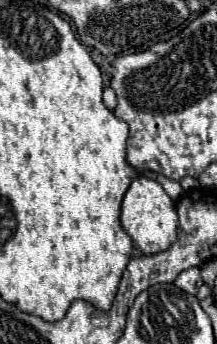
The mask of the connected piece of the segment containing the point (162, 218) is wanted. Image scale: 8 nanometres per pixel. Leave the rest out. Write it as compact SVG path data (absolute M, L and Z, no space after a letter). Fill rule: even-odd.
M136 177L130 183L130 189L124 195L122 201L122 227L132 237L132 241L144 251L144 253L158 253L168 249L176 239L178 229L178 217L174 201L164 193L162 185L148 177Z

